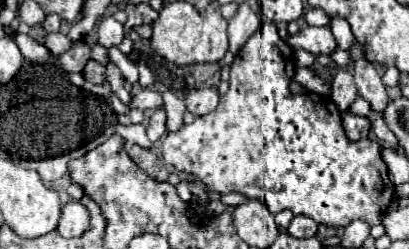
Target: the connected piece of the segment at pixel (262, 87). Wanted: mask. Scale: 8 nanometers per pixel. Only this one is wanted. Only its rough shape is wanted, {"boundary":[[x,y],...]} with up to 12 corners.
{"boundary":[[263,22],[163,160],[317,224],[381,222],[393,182],[329,96],[291,94]]}

